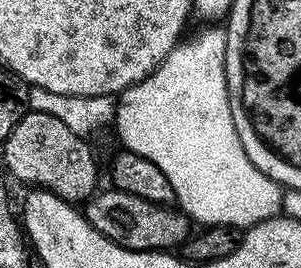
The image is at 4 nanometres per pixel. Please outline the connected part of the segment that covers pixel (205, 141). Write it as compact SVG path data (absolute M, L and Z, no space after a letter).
M203 28L207 29L201 30L196 37L188 36L173 51L169 51L167 58L144 81L118 94L113 130L119 135L119 141L123 144L120 146L126 152L141 155L165 171L169 183L173 183L178 208L196 226L230 225L246 231L265 219L280 216L285 190L269 179L269 175L262 173L251 162L249 155L245 155L245 147L241 147L241 139L237 135L229 107L225 75L226 28Z

